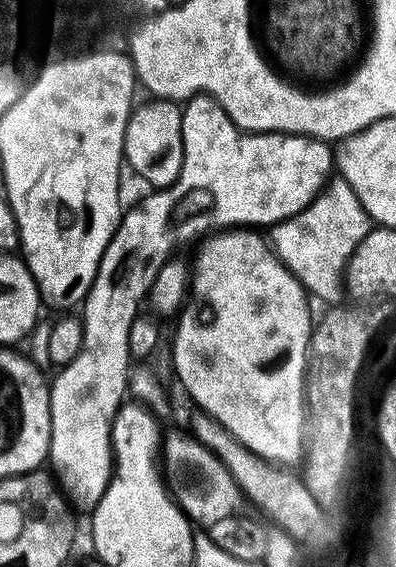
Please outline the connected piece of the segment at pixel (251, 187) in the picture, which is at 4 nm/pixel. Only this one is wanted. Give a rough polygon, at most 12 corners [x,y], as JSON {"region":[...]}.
{"region":[[182,105],[168,188],[122,213],[51,389],[54,479],[90,514],[113,475],[129,326],[175,248],[305,211],[324,141]]}

